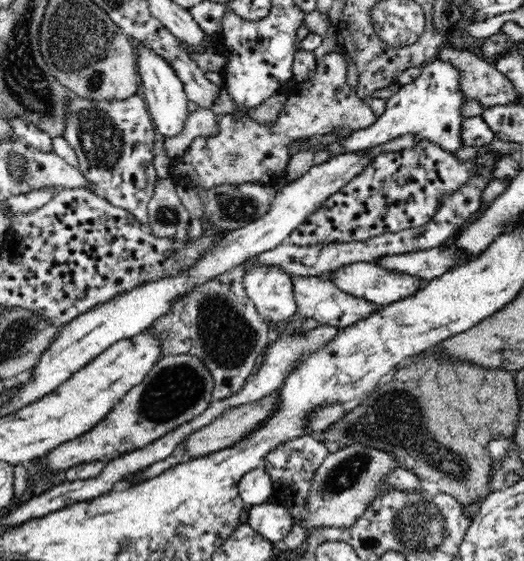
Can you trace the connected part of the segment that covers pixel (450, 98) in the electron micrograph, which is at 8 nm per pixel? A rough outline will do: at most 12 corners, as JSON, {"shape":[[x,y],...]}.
{"shape":[[437,58],[386,100],[348,152],[413,134],[454,152],[460,139],[459,71]]}

